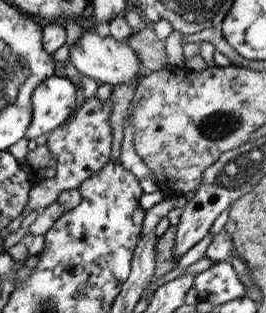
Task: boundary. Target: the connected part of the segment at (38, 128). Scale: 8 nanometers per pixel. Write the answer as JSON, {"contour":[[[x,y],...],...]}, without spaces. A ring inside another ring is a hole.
{"contour":[[[51,76],[40,82],[32,95],[32,122],[26,131],[25,138],[35,140],[42,134],[55,131],[60,125],[68,120],[69,116],[77,107],[76,85],[67,77]]]}

